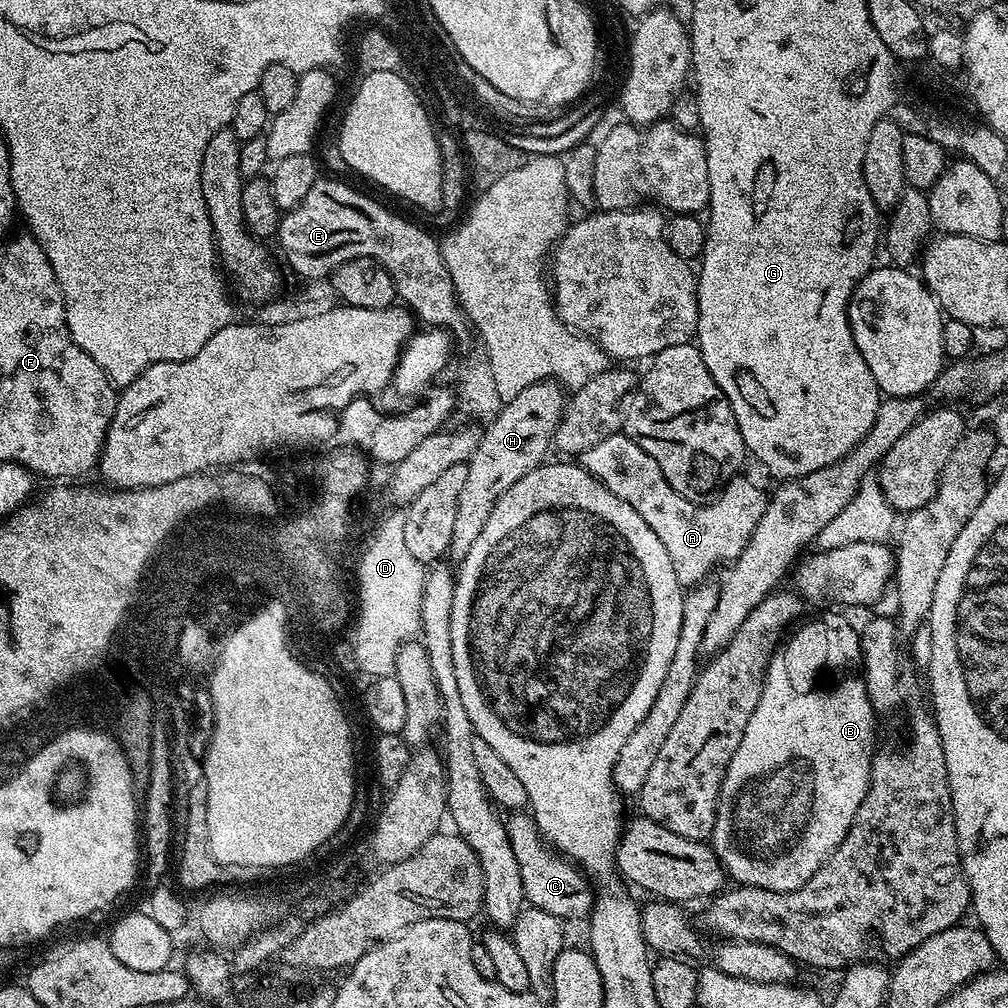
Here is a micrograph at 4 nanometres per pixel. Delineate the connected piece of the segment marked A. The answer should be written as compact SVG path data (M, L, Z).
M623 431L615 432L610 438L602 438L602 442L598 442L598 446L590 446L590 450L580 453L578 463L595 480L602 482L602 486L606 486L606 490L610 490L610 494L622 498L622 502L630 502L630 506L634 506L634 510L638 510L642 522L646 522L646 526L650 526L650 530L654 530L654 534L658 534L658 538L662 538L662 546L666 546L666 554L670 554L670 566L674 566L674 574L680 585L688 590L707 581L709 579L708 571L715 564L725 563L724 565L727 565L738 559L744 547L747 546L748 539L752 537L754 526L758 526L758 520L762 518L768 505L766 492L763 492L758 485L751 484L744 474L733 476L707 502L693 502L682 498L682 494L678 494L674 490L674 486L670 486L670 482L666 482L658 462L654 462L654 458L650 458L650 454L646 454L646 450L642 450L642 446L638 446L629 436L624 435Z

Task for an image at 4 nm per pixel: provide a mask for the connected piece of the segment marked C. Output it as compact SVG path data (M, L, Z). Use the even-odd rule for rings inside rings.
M520 810L507 817L508 837L518 858L518 870L522 876L524 899L531 907L554 914L561 922L587 917L594 903L594 889L587 876L567 856L561 856L543 836L536 821L527 811Z

